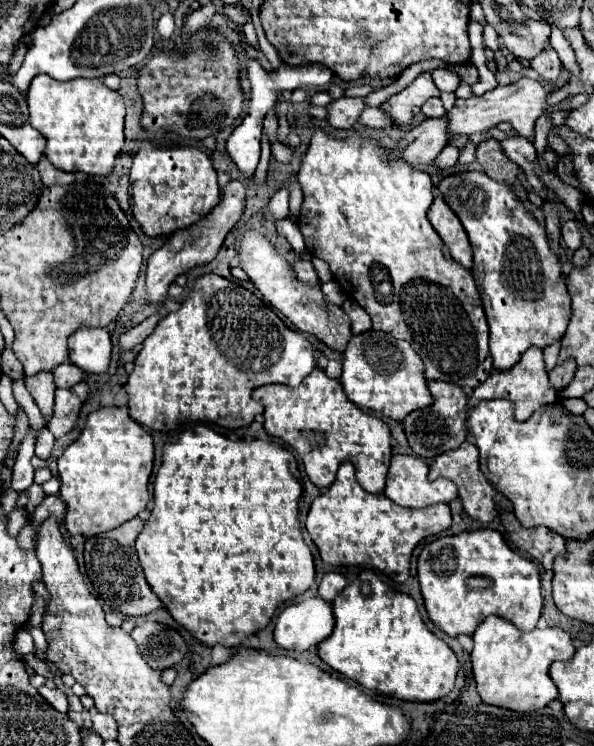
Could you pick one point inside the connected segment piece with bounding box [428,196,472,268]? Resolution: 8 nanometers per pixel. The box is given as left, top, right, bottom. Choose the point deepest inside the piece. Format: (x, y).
(445, 222)

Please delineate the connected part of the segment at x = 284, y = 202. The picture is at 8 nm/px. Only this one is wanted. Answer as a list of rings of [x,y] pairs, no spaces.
[[[290,174],[284,182],[284,186],[280,188],[280,192],[274,194],[274,198],[270,200],[270,204],[266,206],[266,212],[264,212],[264,218],[270,218],[270,220],[282,220],[288,216],[288,186],[292,182],[294,174]]]

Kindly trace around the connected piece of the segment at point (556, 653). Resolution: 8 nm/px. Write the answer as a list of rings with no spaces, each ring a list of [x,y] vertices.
[[[488,616],[476,628],[472,638],[472,672],[480,698],[490,706],[514,712],[540,710],[558,698],[558,688],[554,686],[548,668],[554,660],[568,660],[576,652],[572,638],[560,628],[534,628],[530,632],[522,632],[500,616]]]

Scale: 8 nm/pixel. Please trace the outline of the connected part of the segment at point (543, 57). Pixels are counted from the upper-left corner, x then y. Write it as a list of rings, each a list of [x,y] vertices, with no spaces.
[[[550,48],[548,52],[542,52],[540,56],[536,56],[530,66],[542,76],[544,82],[548,82],[550,86],[558,84],[558,76],[560,76],[560,58],[556,54],[554,48]]]

